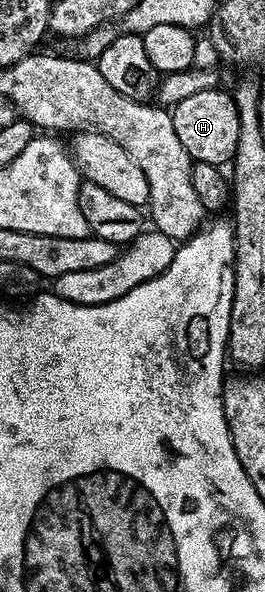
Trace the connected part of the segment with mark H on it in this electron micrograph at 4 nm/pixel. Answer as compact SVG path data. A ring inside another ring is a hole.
M219 86L202 89L202 93L193 93L186 101L177 103L171 108L174 130L178 133L178 141L186 149L186 153L197 163L214 163L224 165L236 153L238 145L238 109L231 94L220 91Z

